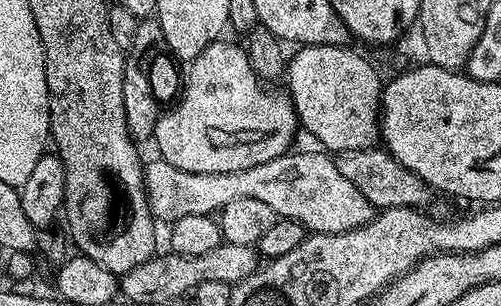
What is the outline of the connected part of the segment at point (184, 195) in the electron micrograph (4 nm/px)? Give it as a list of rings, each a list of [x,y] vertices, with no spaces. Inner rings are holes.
[[[321,149],[302,150],[299,154],[287,152],[276,156],[276,160],[264,160],[264,164],[256,164],[252,168],[240,168],[240,172],[184,172],[184,168],[176,168],[161,160],[147,161],[144,166],[146,176],[146,199],[150,211],[159,223],[172,224],[180,220],[180,216],[217,215],[225,206],[236,200],[260,200],[268,204],[278,218],[291,218],[299,222],[307,232],[315,234],[335,234],[348,232],[352,228],[360,228],[374,219],[376,207],[353,186],[336,168],[334,158]]]

